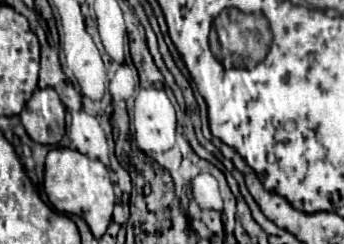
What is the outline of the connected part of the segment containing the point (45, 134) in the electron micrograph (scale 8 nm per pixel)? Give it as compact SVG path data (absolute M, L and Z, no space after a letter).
M37 89L21 111L27 135L43 145L57 145L65 135L65 105L55 89Z

